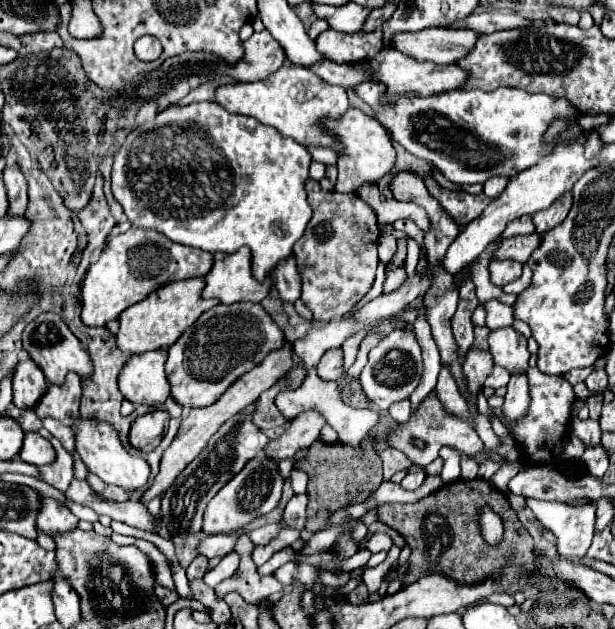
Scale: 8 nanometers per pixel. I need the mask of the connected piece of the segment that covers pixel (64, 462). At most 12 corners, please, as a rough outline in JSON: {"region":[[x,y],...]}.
{"region":[[45,428],[38,434],[57,450],[57,464],[41,466],[47,484],[63,494],[73,480],[73,458]]}

